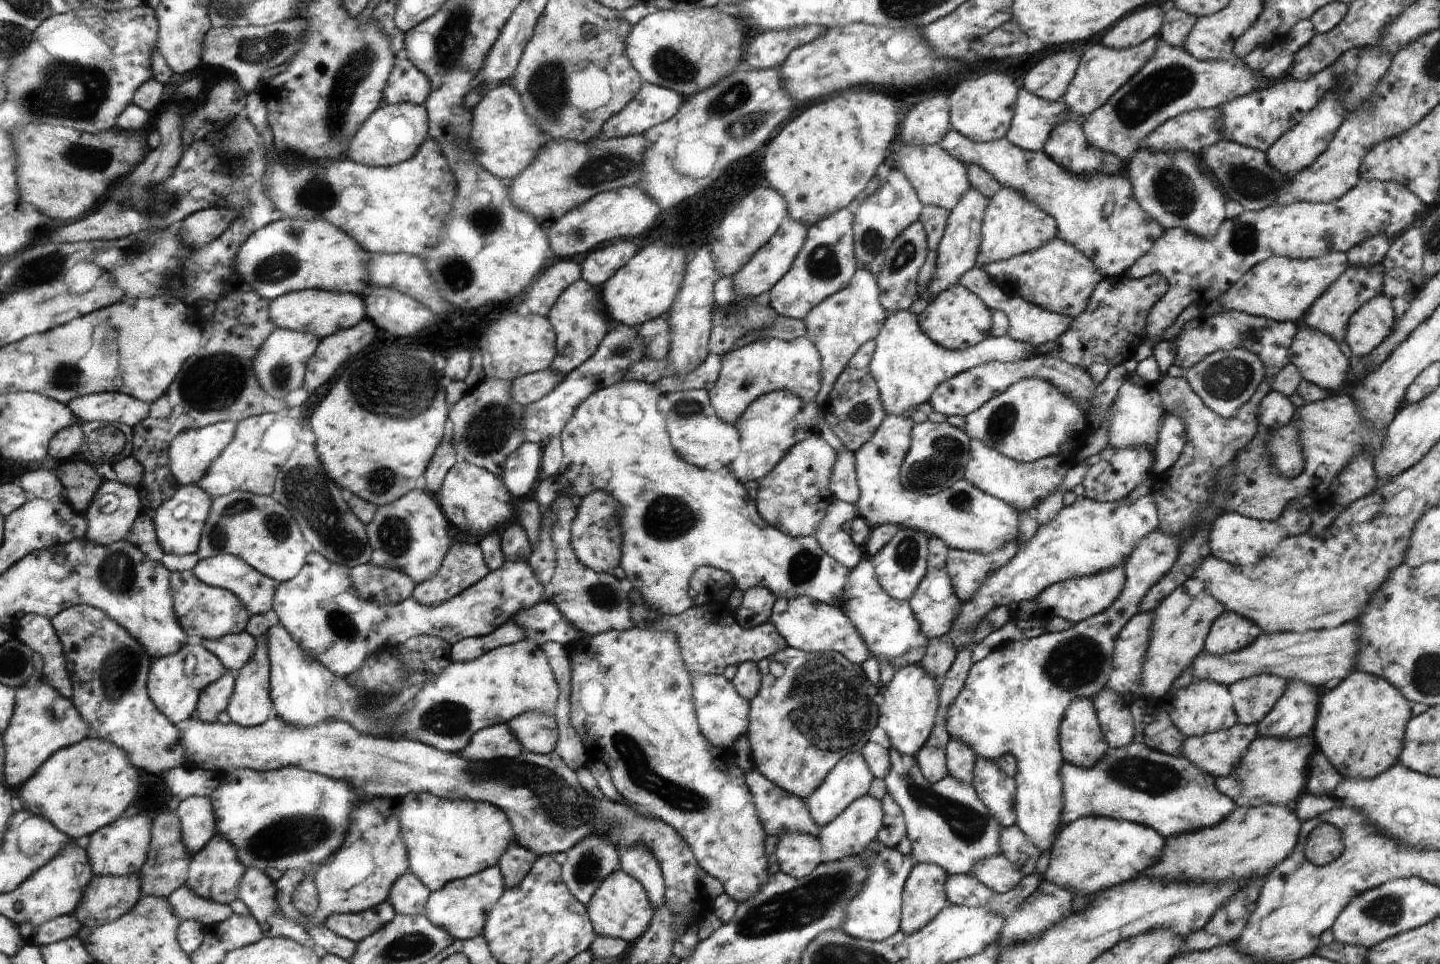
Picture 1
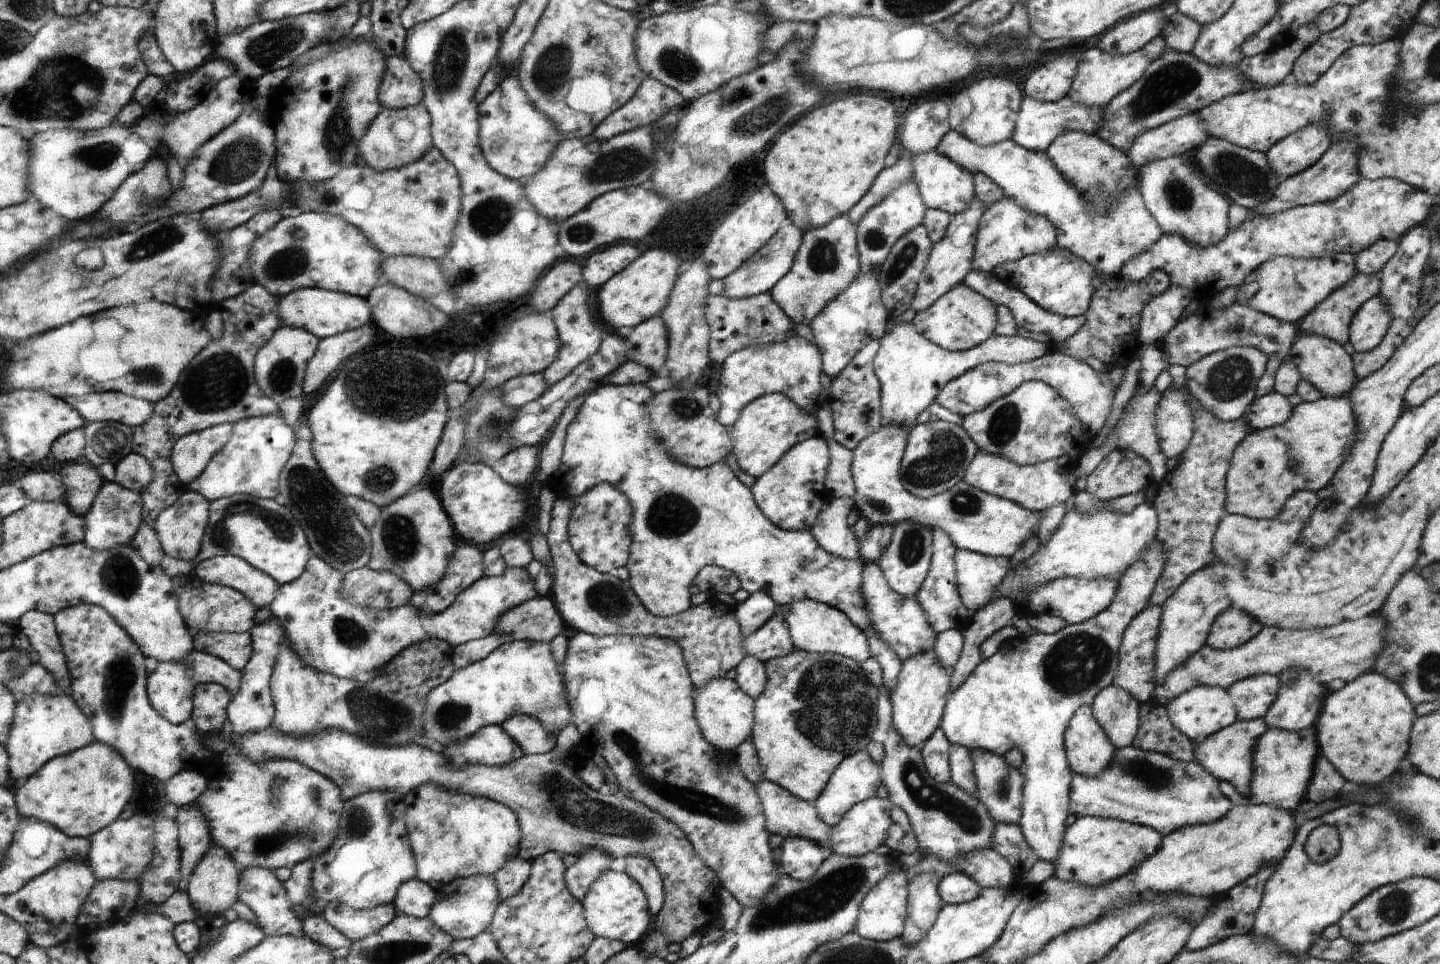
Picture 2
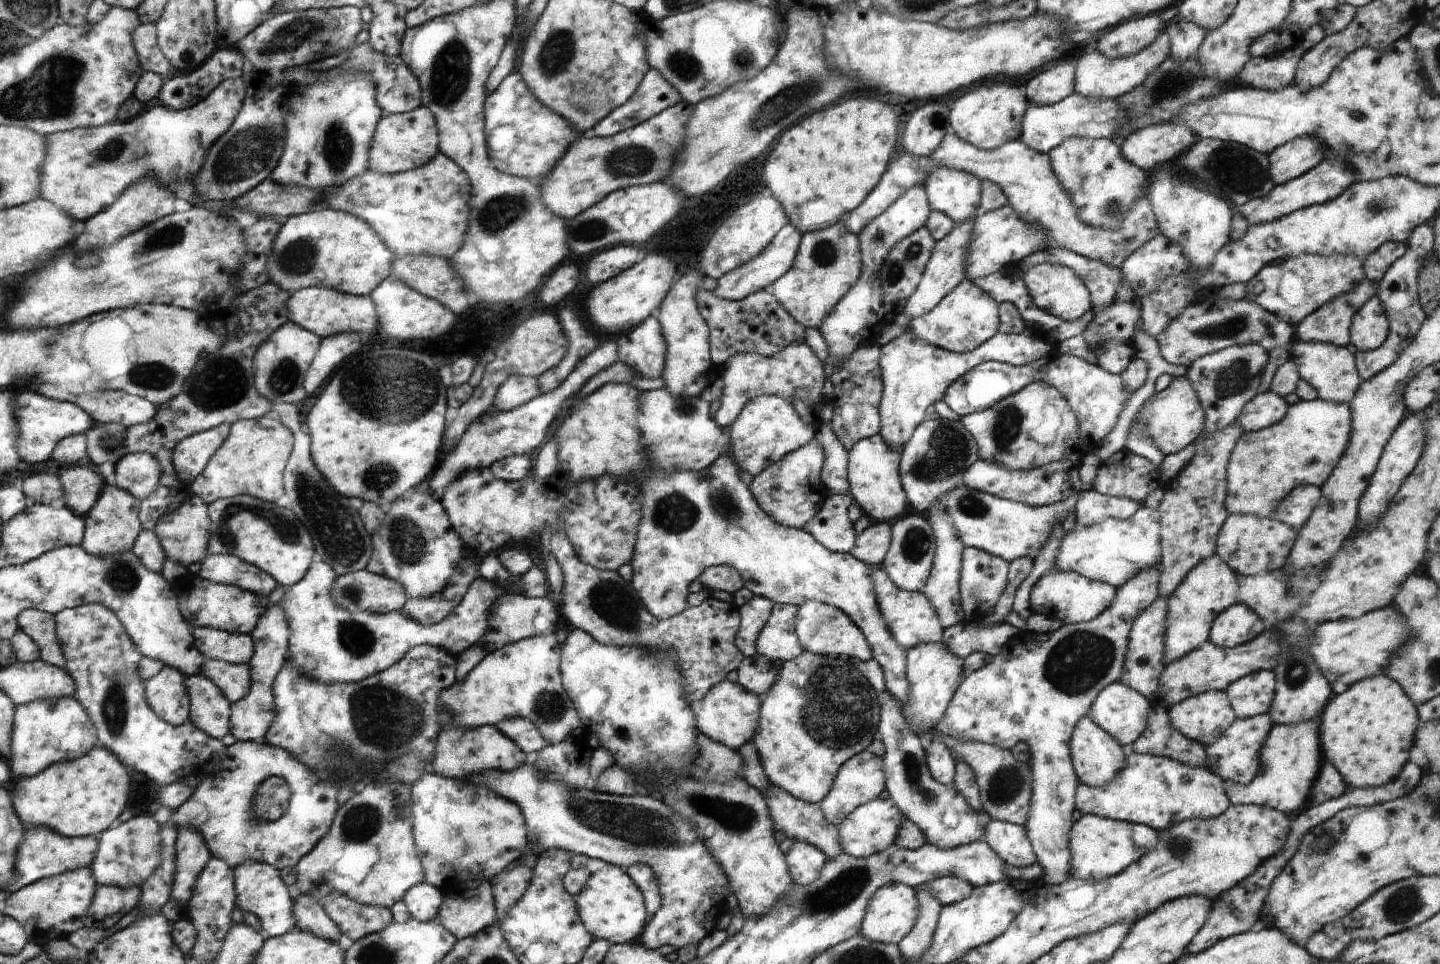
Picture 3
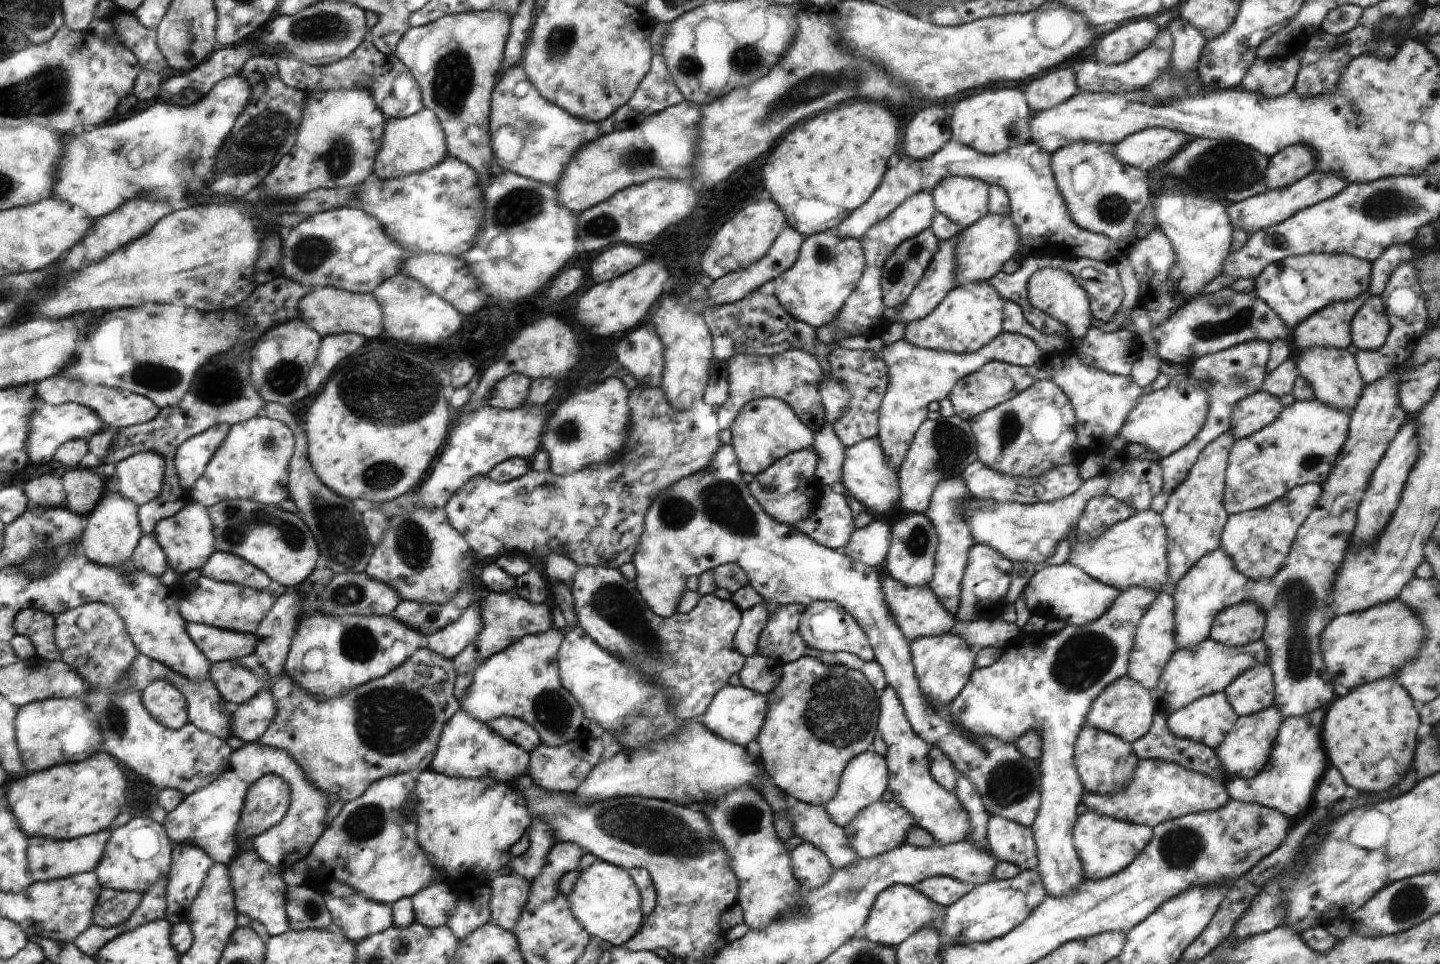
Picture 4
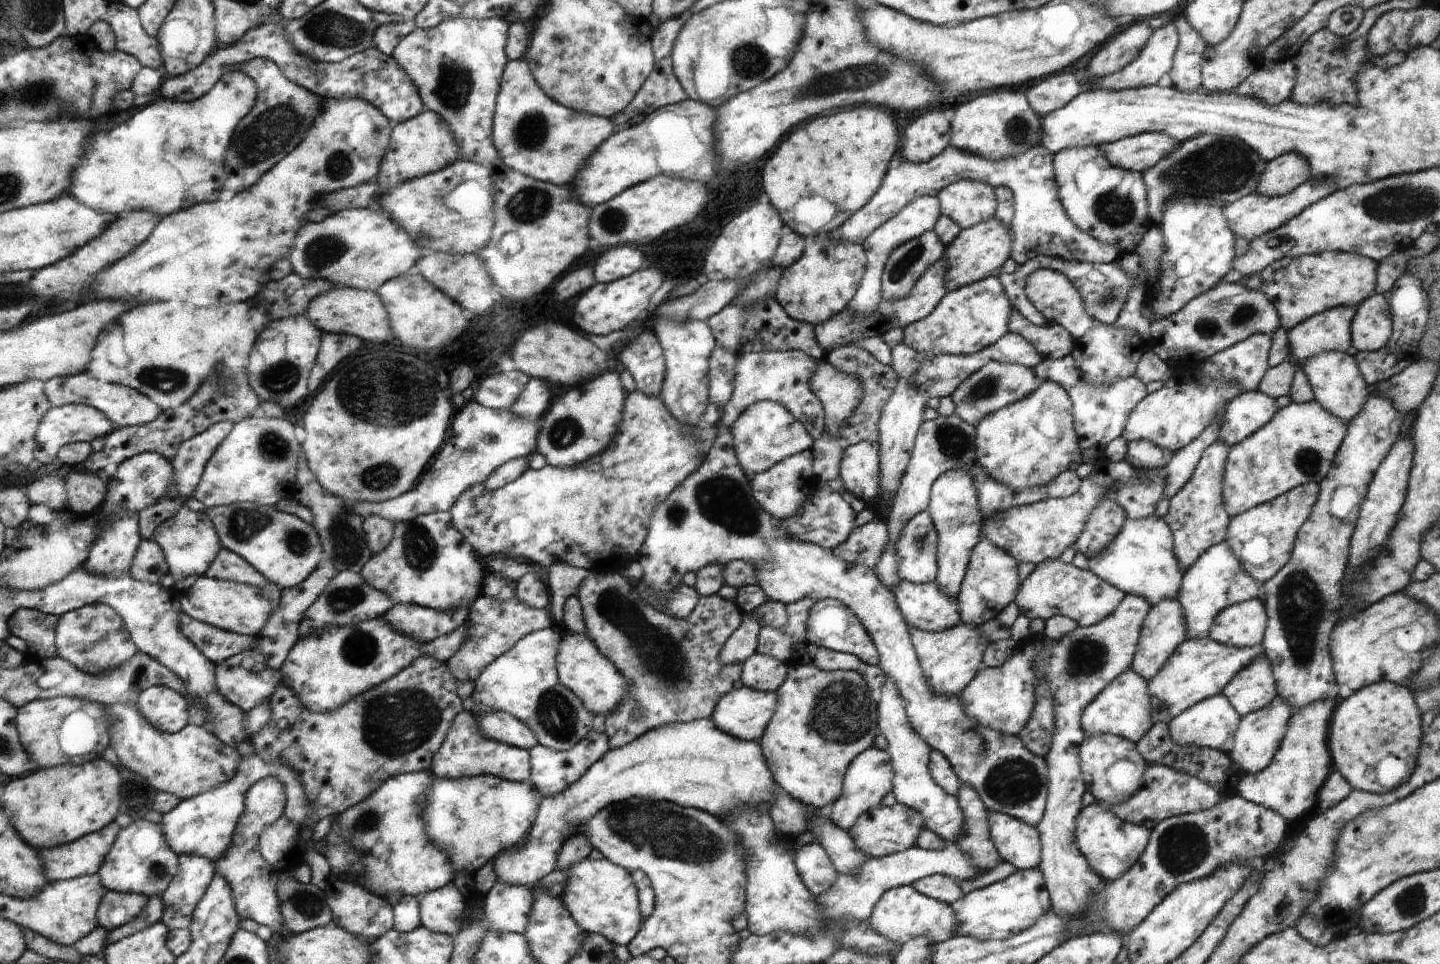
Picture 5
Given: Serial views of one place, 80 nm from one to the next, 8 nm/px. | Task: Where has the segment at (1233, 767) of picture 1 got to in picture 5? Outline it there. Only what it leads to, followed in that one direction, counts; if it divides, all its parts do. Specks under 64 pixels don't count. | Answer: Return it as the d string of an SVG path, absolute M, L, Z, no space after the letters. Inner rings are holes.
M1280 695L1264 708L1248 713L1241 717L1241 723L1235 734L1234 744L1228 756L1245 772L1254 774L1266 768L1272 762L1276 751L1280 748L1282 739L1287 731L1289 718L1293 715L1293 706L1290 706Z

